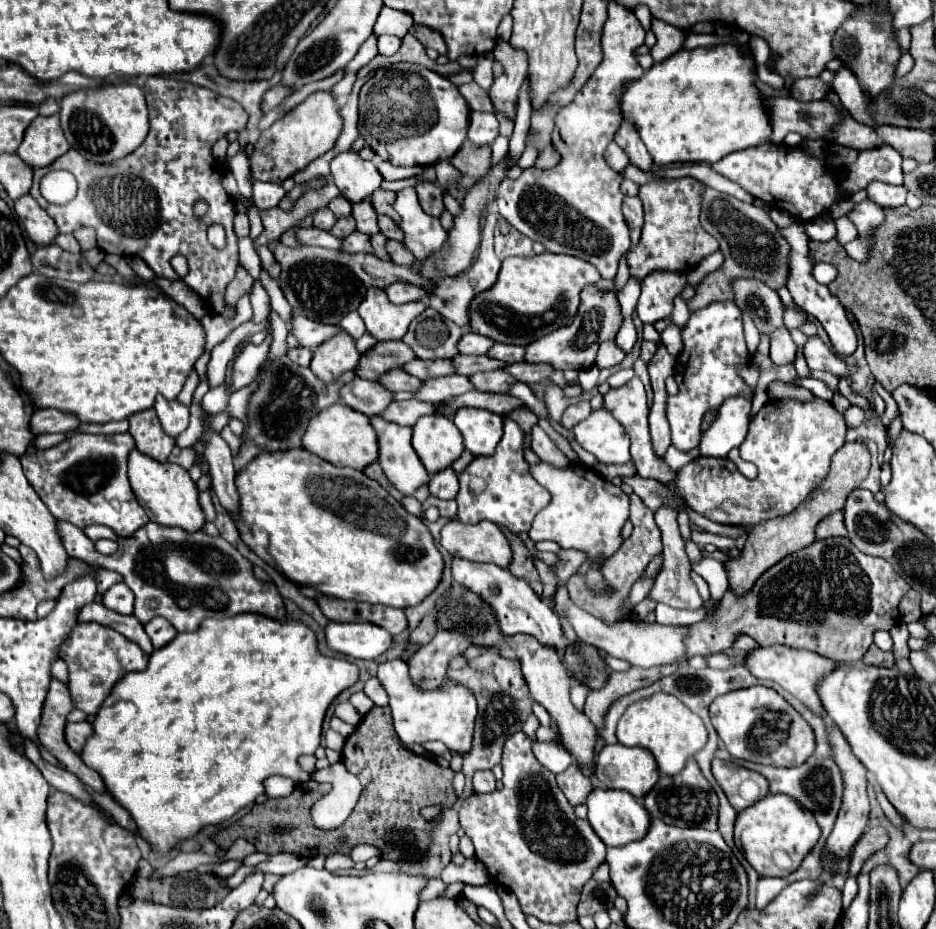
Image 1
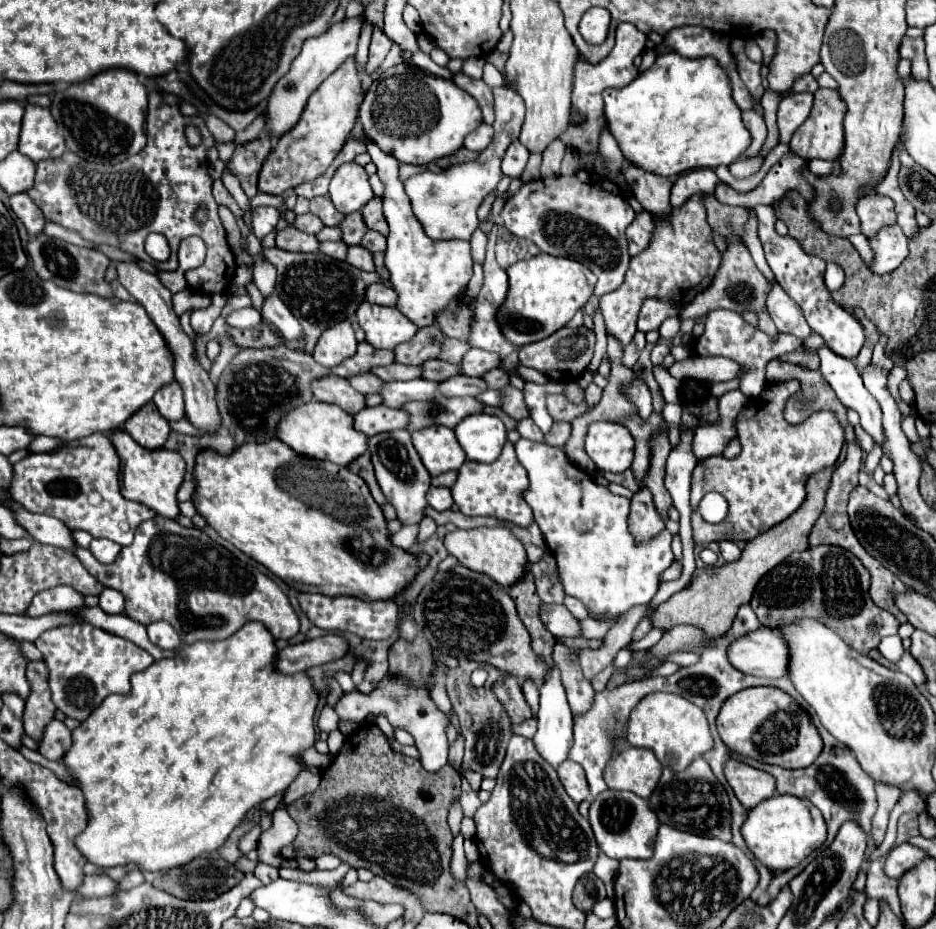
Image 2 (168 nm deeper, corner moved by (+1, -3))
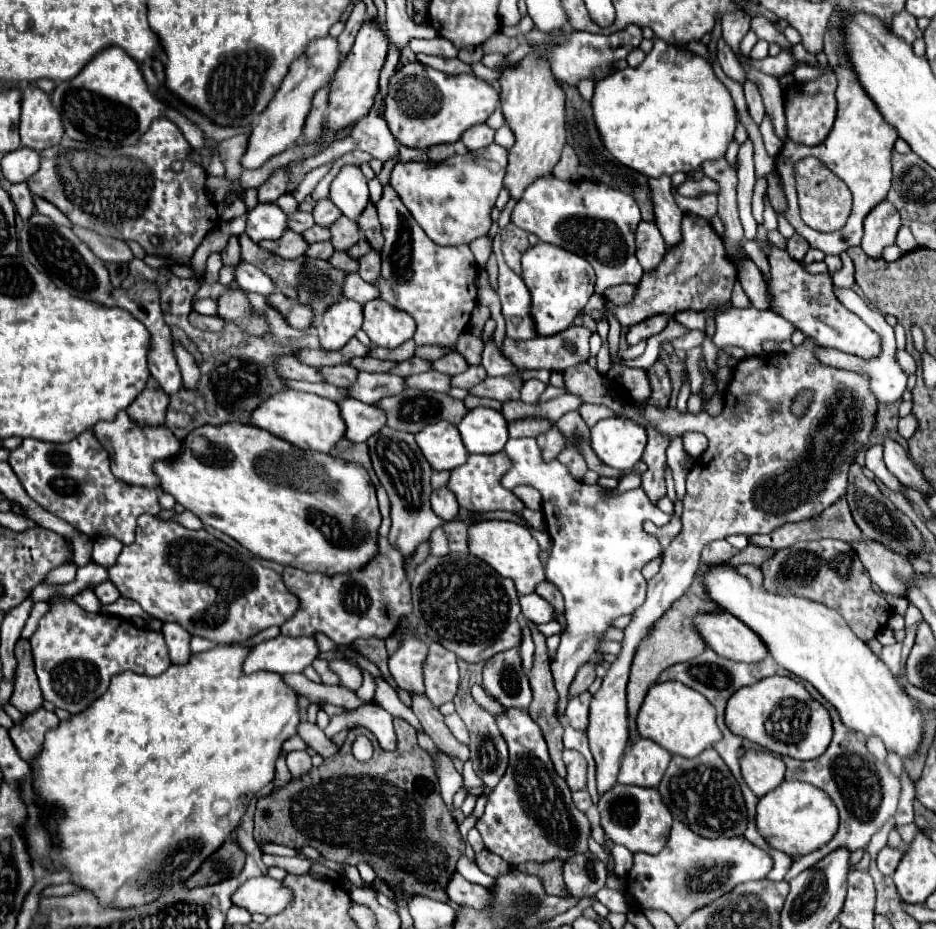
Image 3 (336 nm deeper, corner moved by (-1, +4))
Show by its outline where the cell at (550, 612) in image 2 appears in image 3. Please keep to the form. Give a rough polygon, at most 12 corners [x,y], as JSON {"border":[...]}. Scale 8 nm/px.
{"border":[[535,592],[519,596],[523,616],[533,624],[553,620],[549,602]]}

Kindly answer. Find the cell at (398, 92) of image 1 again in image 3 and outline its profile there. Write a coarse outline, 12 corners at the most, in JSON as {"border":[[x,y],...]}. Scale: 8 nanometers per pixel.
{"border":[[397,70],[385,120],[397,142],[455,142],[495,112],[475,74]]}

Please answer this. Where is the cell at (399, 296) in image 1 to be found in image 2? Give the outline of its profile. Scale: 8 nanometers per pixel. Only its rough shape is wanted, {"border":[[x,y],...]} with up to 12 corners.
{"border":[[375,283],[367,287],[365,299],[395,307],[393,287]]}

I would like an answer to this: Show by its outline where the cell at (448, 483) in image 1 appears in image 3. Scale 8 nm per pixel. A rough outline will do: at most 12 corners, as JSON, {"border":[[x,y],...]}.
{"border":[[447,488],[433,490],[431,508],[445,522],[455,520],[459,504]]}

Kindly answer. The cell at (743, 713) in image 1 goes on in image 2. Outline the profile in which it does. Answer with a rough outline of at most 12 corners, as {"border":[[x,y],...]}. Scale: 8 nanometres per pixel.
{"border":[[777,687],[729,697],[717,731],[729,751],[785,769],[823,741]]}

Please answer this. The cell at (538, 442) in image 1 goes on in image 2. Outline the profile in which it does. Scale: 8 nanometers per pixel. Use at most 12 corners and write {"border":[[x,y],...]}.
{"border":[[519,421],[517,431],[521,437],[531,441],[541,441],[545,435],[533,421]]}

